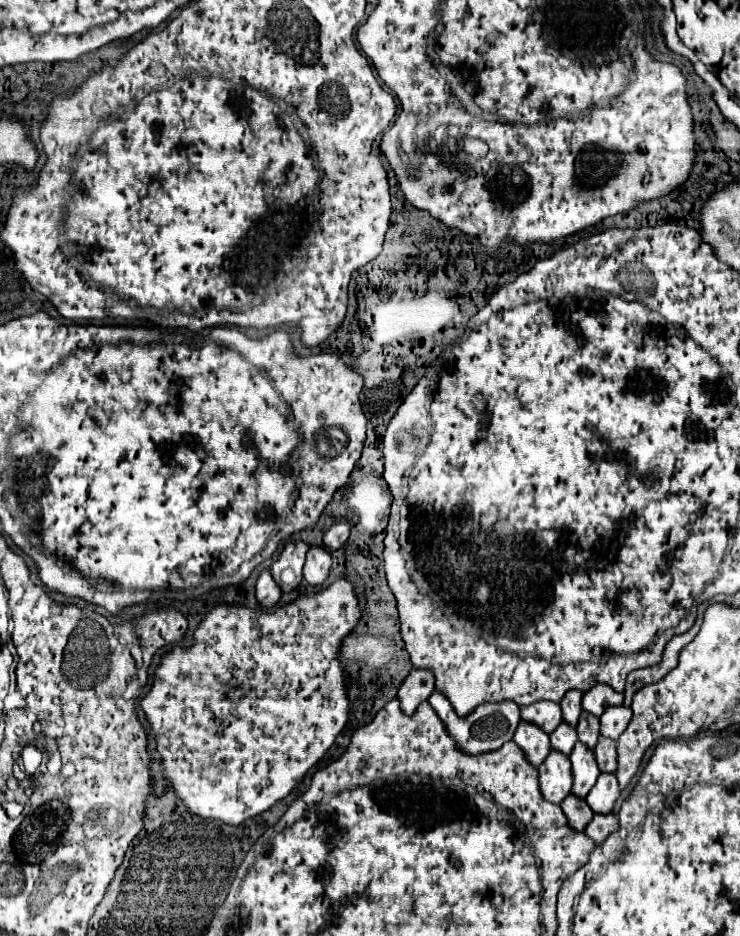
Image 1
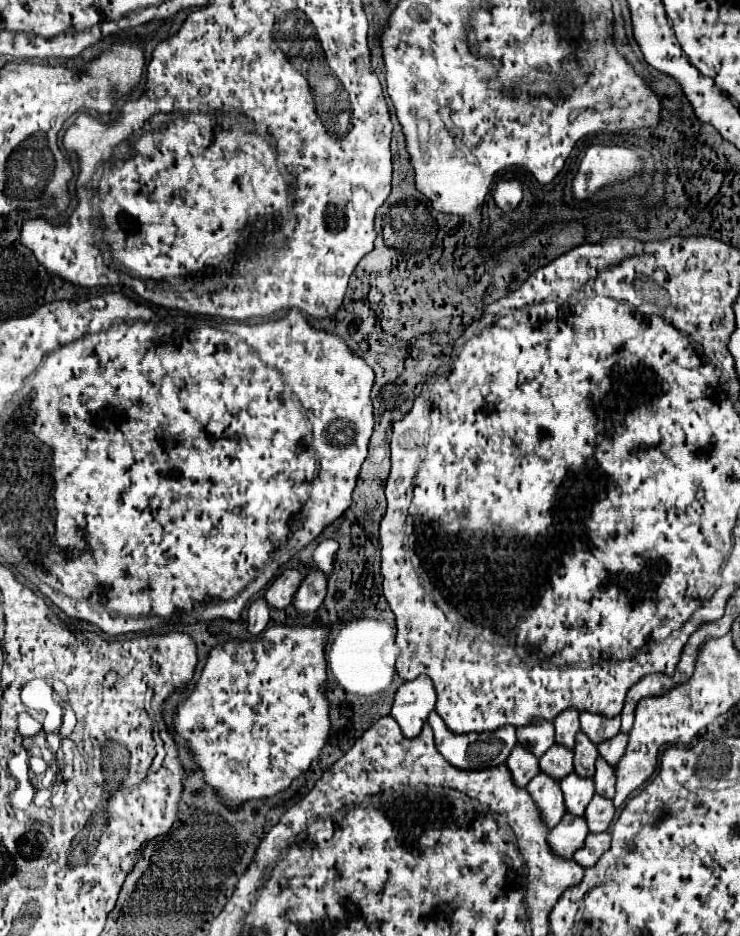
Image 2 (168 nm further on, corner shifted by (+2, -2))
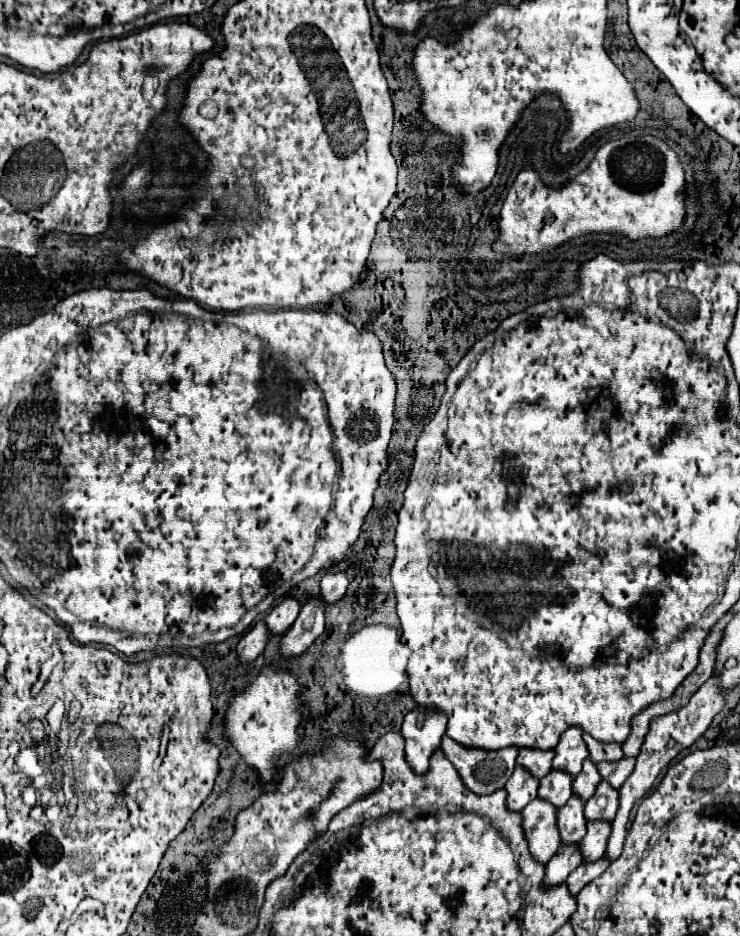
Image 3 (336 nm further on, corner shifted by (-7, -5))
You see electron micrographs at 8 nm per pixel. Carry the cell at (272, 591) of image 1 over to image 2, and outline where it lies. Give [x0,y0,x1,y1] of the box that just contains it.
[247,598,269,636]

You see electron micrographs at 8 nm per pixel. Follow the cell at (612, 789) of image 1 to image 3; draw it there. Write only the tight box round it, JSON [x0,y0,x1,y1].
[580,821,610,861]

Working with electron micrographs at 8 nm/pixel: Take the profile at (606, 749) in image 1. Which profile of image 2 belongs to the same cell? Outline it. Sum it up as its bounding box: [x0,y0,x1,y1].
[593,762,615,798]

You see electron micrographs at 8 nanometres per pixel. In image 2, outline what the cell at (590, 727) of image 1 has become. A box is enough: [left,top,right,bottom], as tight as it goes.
[575,734,597,778]

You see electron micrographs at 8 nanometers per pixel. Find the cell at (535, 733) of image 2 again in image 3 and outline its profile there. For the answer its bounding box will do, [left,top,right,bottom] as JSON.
[516,749,554,779]

